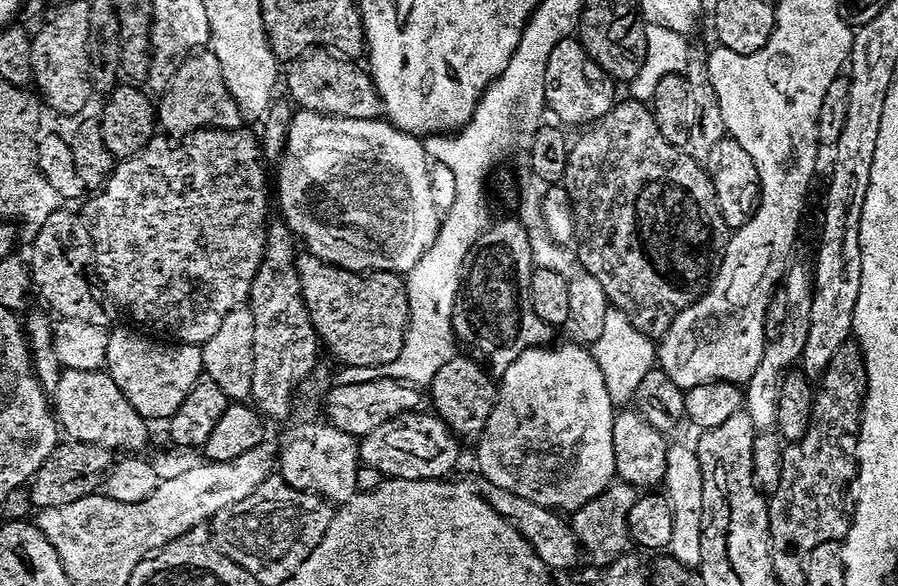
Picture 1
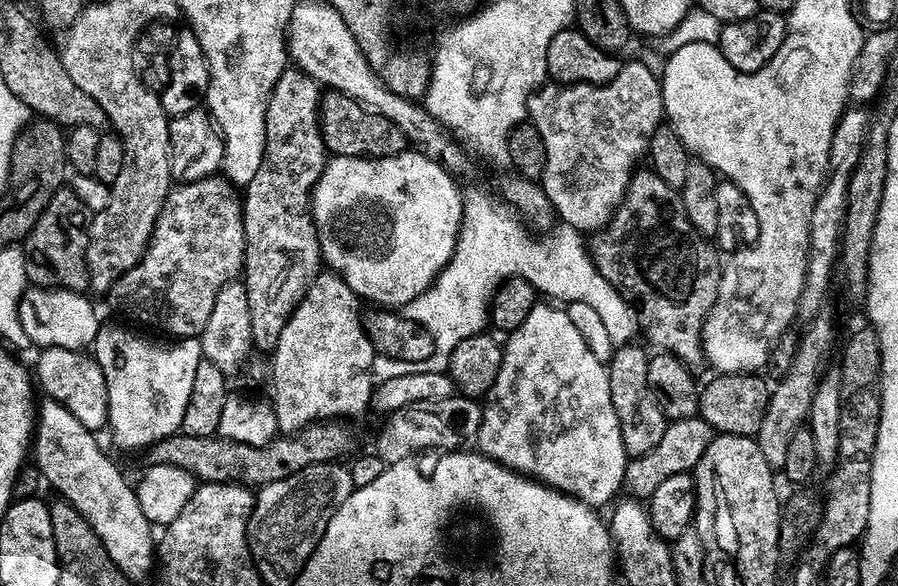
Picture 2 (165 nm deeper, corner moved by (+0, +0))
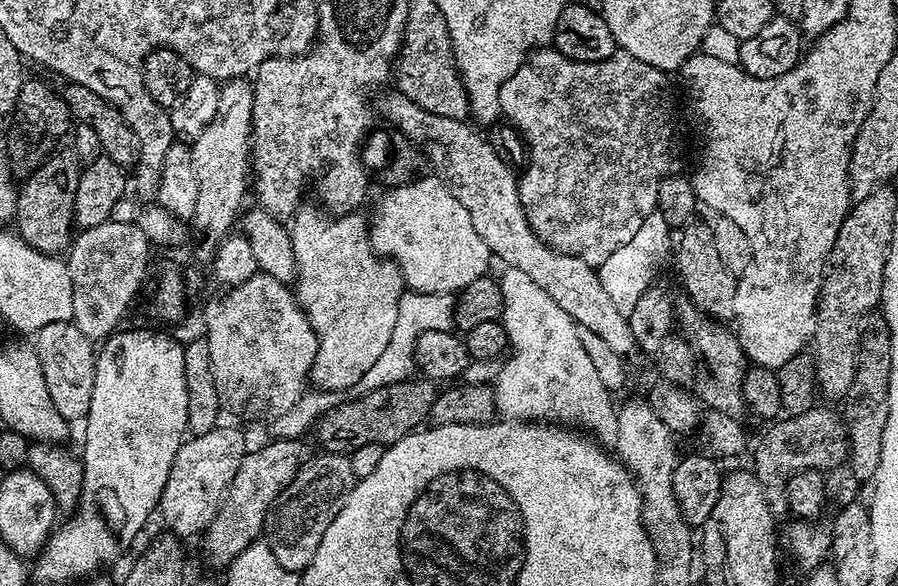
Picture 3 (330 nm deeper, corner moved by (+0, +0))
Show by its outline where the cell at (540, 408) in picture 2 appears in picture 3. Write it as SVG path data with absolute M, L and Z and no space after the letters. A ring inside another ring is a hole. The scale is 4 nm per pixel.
M505 267L504 273L498 276L502 292L504 314L502 323L508 335L508 348L505 365L494 383L497 413L508 422L547 422L557 426L571 426L591 434L601 445L608 446L616 438L617 405L612 405L613 393L598 378L594 362L590 362L582 342L578 342L577 323L522 270Z

